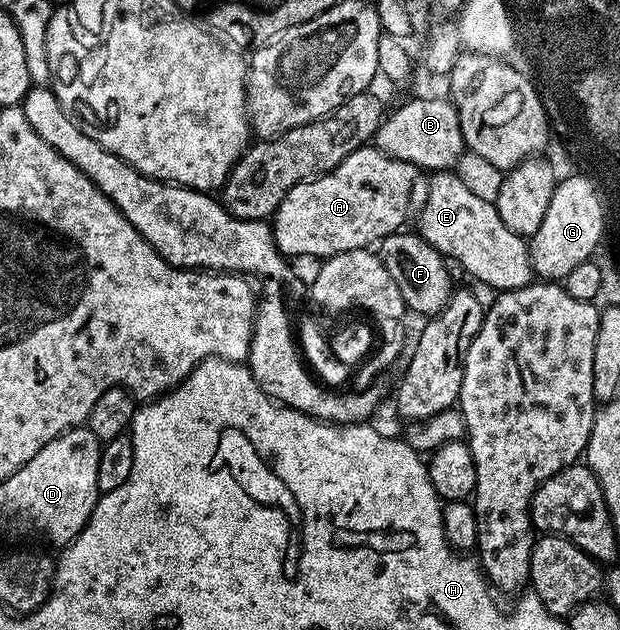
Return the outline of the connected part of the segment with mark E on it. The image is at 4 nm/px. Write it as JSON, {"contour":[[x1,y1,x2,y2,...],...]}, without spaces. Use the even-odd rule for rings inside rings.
{"contour":[[437,171,430,177,433,178,425,189,425,202,415,225,421,238,450,262,458,261,475,280,490,285,493,291,518,289,530,284,535,274,526,238,507,231,507,223,499,219,496,204,479,199,460,181,456,172]]}

